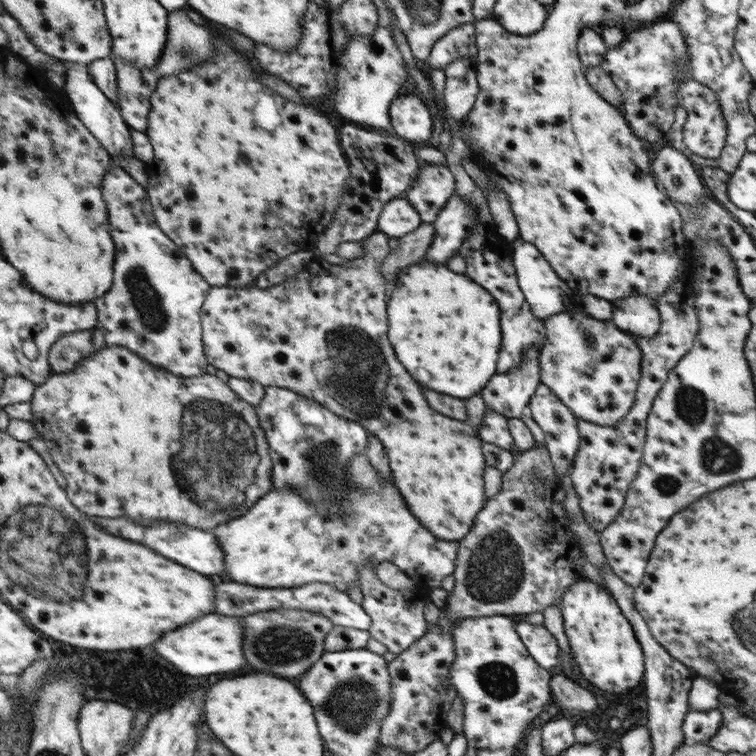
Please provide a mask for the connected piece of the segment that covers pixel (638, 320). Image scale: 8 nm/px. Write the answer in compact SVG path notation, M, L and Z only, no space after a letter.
M647 296L613 300L611 320L620 329L644 339L658 335L661 317L656 302Z

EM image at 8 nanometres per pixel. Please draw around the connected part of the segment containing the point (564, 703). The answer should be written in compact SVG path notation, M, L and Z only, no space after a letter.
M552 675L550 680L553 702L563 711L585 710L592 711L596 708L596 698L590 691L568 680L566 675Z

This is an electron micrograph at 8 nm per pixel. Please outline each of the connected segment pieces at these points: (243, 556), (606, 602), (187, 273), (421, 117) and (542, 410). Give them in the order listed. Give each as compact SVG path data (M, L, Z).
M365 452L356 455L355 458L351 460L351 463L348 463L348 475L350 475L350 482L352 483L351 486L347 488L347 493L345 494L343 501L339 504L341 510L343 510L343 517L337 521L328 519L324 512L322 512L314 503L307 501L296 489L288 487L286 490L271 489L270 492L267 492L260 498L260 500L257 500L254 503L254 506L248 510L247 514L229 520L224 524L219 524L213 531L226 556L225 574L220 580L242 582L242 584L249 584L250 586L257 586L258 588L292 588L294 586L310 584L311 582L325 582L344 593L348 593L349 588L351 588L349 584L354 584L360 587L359 569L363 564L371 560L371 562L377 566L384 561L388 561L395 564L400 570L406 572L413 582L420 583L424 581L430 584L433 591L428 598L442 610L445 607L448 592L441 588L440 582L443 578L450 576L450 574L454 574L455 572L456 563L458 563L458 542L439 540L438 537L435 537L434 534L411 512L407 502L404 502L404 498L402 498L400 492L396 490L396 486L394 486L392 482L382 482L382 480L380 480L379 473L376 472L376 468L372 466L371 460Z
M589 579L574 583L560 602L568 644L584 678L614 694L636 689L646 674L646 656L618 601L604 585Z
M115 164L107 172L107 205L110 209L112 234L119 247L120 256L116 260L116 284L108 296L95 302L99 308L99 329L104 331L108 344L126 346L156 367L167 369L186 378L206 374L206 358L202 344L202 326L200 326L200 308L206 300L211 283L191 263L186 253L167 235L155 221L150 189Z
M415 95L394 100L390 108L392 134L406 142L424 142L432 136L432 116L424 102Z
M543 382L539 384L529 406L531 406L530 410L532 410L534 421L544 431L546 437L545 448L551 453L552 464L555 465L555 469L558 470L562 479L568 472L568 466L574 464L573 462L582 444L582 436L579 433L579 420L570 409L562 404L562 401L556 397L555 392L552 392L552 389L548 388L548 385Z

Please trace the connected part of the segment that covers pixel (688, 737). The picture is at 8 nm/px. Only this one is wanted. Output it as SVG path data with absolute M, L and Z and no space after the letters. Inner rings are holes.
M718 708L712 710L689 710L682 723L683 736L688 743L702 743L717 735L723 723L723 712Z

